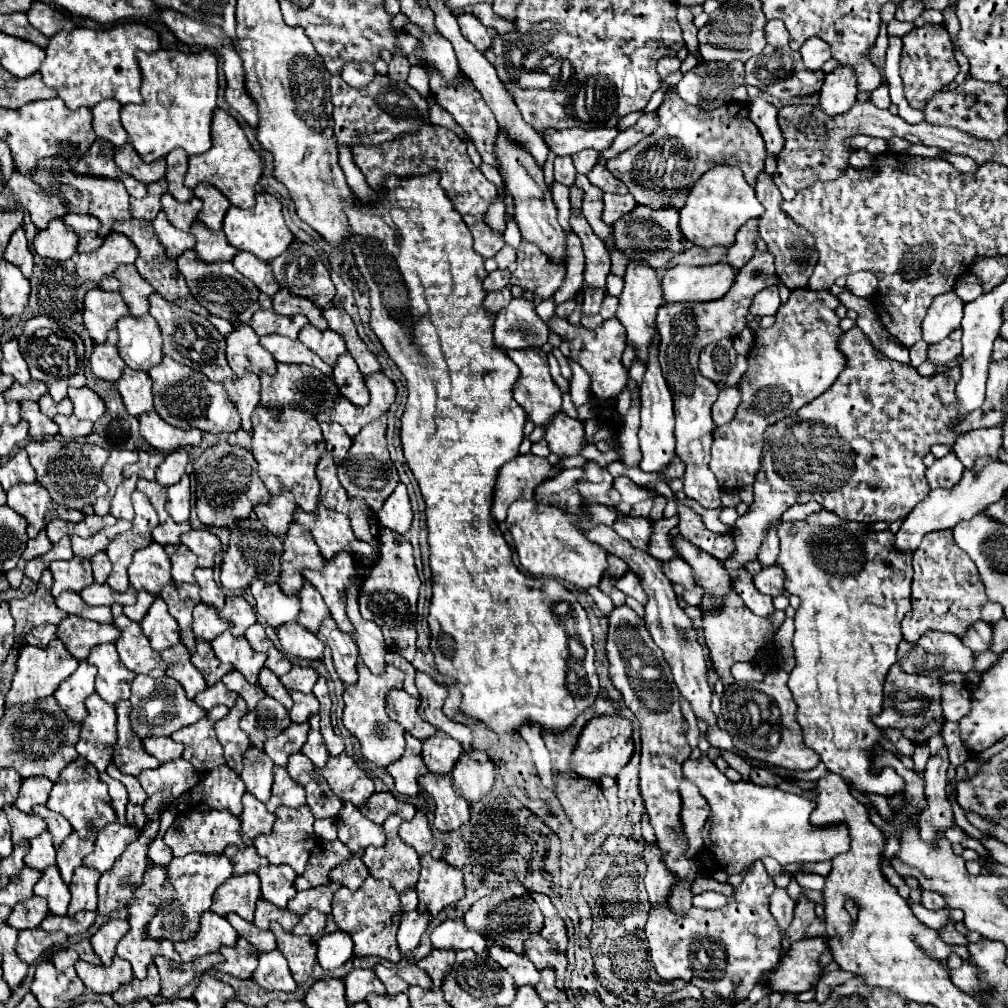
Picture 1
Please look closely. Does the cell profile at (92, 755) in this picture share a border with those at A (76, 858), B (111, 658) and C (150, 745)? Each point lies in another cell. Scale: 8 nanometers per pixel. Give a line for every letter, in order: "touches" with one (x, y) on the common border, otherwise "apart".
A: apart
B: touches (104, 699)
C: apart

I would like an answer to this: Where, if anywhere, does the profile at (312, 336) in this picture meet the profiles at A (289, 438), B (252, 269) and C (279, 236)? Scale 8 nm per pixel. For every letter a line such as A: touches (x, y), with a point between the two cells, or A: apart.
A: apart
B: apart
C: apart

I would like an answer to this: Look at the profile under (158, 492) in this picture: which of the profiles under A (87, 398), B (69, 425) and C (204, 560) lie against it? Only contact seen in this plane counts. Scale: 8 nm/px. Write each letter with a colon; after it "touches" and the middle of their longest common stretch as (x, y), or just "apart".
A: apart
B: apart
C: apart

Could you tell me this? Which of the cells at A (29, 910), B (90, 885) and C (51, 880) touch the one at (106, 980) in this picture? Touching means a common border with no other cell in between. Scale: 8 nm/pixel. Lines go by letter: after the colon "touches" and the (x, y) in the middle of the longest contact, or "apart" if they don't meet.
A: apart
B: apart
C: apart

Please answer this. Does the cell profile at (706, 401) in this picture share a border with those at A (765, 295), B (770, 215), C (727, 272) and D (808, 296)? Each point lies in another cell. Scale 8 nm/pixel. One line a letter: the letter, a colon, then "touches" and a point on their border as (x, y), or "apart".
A: touches (757, 293)
B: touches (774, 264)
C: touches (705, 301)
D: touches (710, 460)

